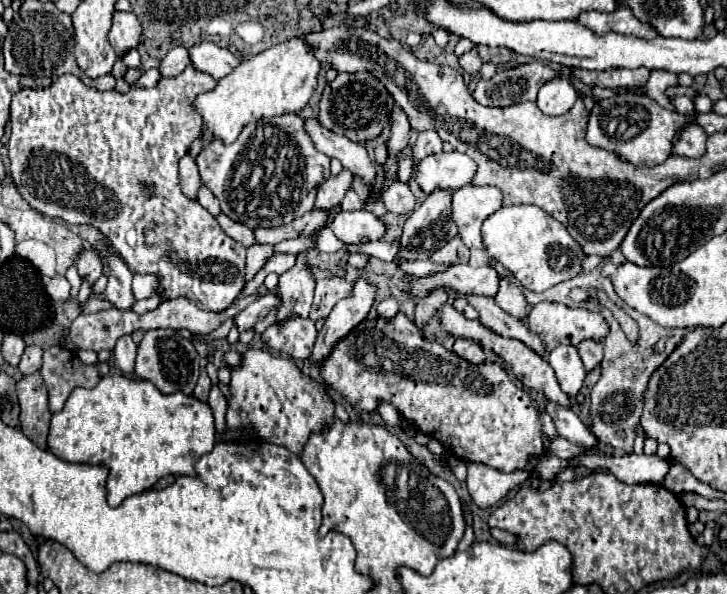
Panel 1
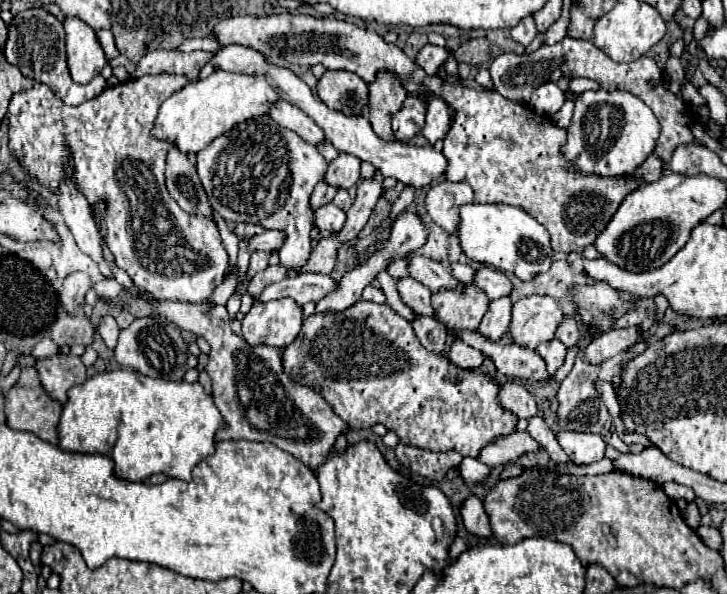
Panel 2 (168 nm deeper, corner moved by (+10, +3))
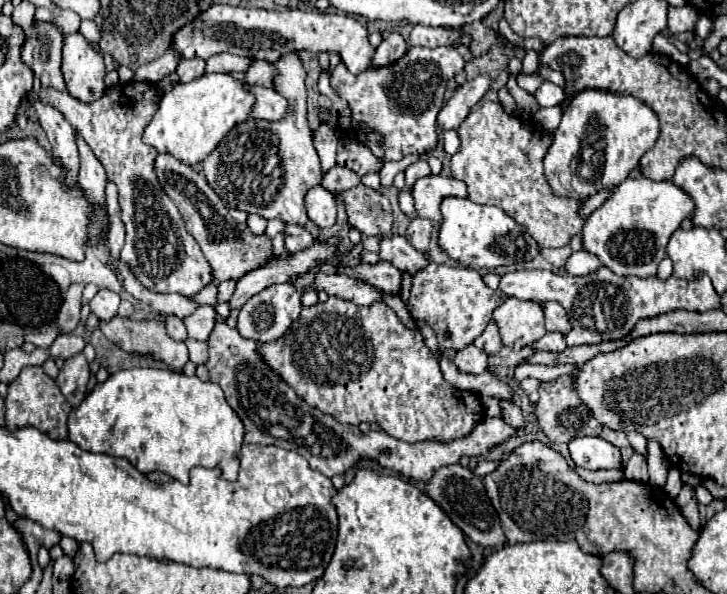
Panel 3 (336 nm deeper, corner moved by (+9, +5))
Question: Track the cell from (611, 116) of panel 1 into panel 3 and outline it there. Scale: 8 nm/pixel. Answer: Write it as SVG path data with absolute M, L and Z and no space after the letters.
M584 89L574 95L564 109L560 127L554 131L554 141L544 157L544 173L556 195L572 199L588 199L600 189L614 189L632 169L638 167L642 155L654 147L660 135L660 121L654 111L634 95L618 95L600 89Z

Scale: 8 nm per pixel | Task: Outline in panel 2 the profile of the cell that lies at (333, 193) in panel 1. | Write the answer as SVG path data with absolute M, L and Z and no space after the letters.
M339 153L339 157L329 163L325 181L329 181L331 185L337 185L341 189L349 189L359 181L359 177L361 177L359 171L361 171L361 159L357 159L355 155L349 155L349 153Z

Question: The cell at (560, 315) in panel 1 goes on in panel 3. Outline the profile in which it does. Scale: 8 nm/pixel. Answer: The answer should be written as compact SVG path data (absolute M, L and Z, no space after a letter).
M508 297L496 307L492 319L498 323L502 343L512 349L532 345L542 335L546 335L542 305L534 301Z

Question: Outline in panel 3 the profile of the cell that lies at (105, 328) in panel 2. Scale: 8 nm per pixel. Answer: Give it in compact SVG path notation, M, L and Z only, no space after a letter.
M100 289L98 295L90 301L90 307L92 307L92 313L108 323L112 317L116 317L118 313L118 305L120 305L120 295L118 293L112 293L108 289Z

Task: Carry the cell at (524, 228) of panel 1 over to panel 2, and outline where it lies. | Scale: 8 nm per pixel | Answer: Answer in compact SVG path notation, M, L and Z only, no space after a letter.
M467 203L459 207L457 237L461 251L475 263L489 265L503 273L513 273L523 281L533 279L551 267L551 243L547 229L533 221L523 209L511 205L479 205Z

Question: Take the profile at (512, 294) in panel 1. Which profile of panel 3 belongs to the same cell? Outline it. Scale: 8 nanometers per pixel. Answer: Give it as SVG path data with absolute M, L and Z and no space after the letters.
M490 321L490 323L486 325L486 329L482 331L482 335L480 335L480 337L476 337L474 345L476 345L476 347L480 347L482 351L486 351L488 355L498 353L498 351L500 351L500 347L502 347L502 339L500 339L498 325L496 325L494 321Z

